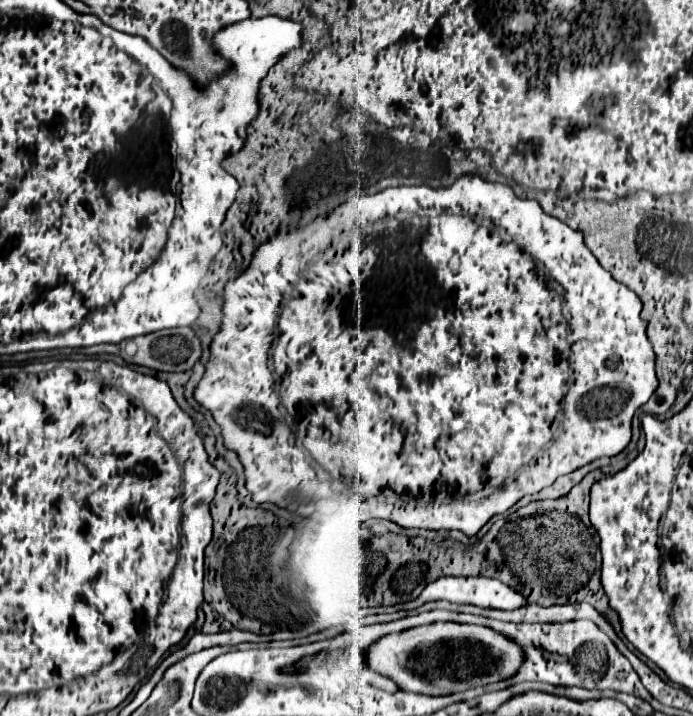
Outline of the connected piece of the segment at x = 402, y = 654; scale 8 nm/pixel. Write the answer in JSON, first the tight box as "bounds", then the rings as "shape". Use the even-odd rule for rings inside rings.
{"bounds":[380,622,520,696],"shape":[[[436,622],[382,638],[380,674],[388,674],[388,678],[392,678],[400,688],[418,694],[444,696],[498,682],[516,674],[516,666],[520,666],[520,650],[516,650],[516,644],[484,626]]]}

